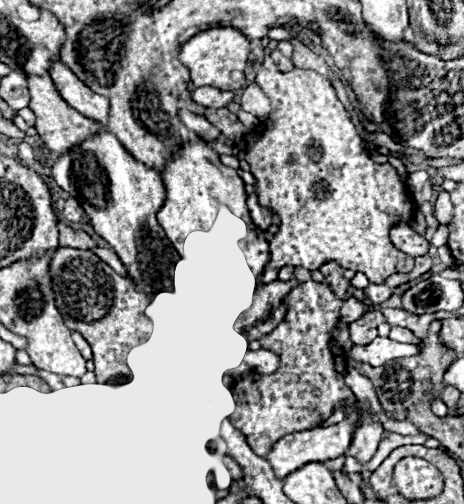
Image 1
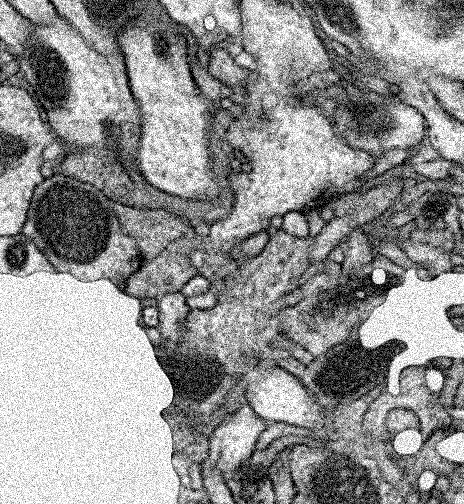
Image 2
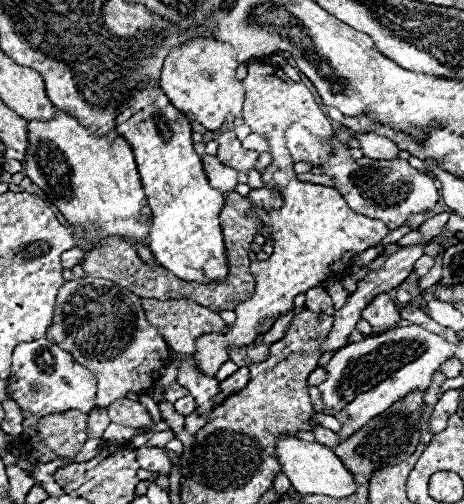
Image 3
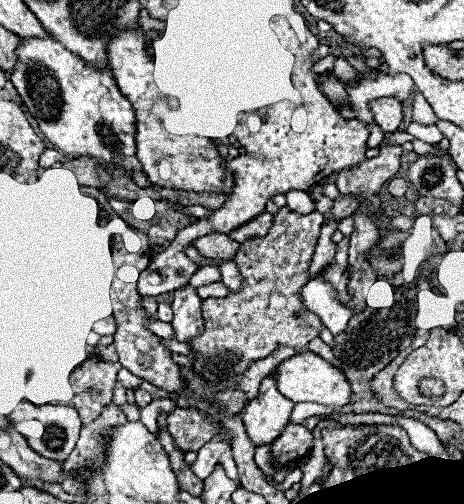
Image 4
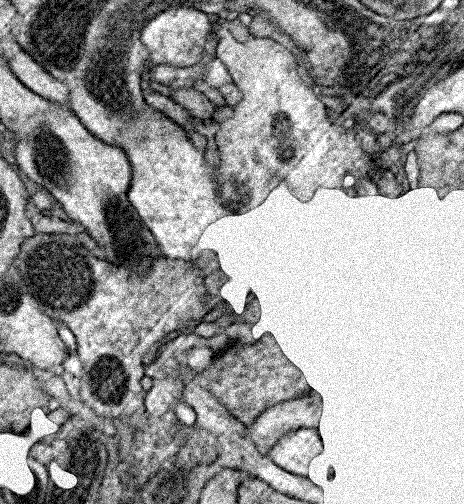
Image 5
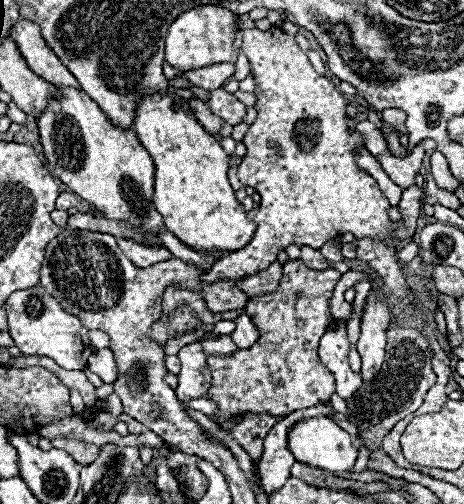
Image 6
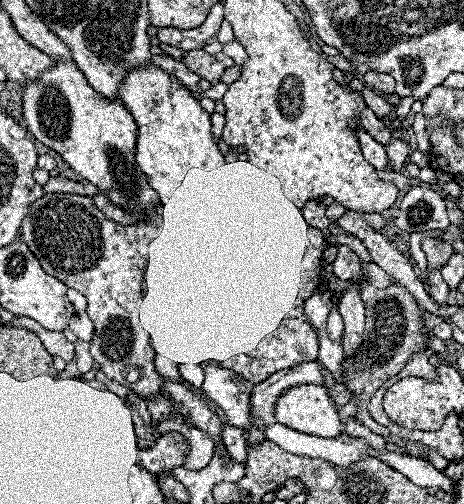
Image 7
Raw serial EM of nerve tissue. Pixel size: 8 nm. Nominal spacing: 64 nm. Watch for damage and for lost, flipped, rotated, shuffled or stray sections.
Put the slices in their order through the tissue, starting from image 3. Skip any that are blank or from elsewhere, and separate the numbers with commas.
3, 2, 4, 6, 7, 5, 1

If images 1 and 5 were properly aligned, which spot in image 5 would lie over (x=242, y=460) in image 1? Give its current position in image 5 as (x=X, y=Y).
(x=231, y=433)

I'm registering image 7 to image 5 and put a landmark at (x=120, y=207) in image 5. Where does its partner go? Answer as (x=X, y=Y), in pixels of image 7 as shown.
(x=128, y=168)

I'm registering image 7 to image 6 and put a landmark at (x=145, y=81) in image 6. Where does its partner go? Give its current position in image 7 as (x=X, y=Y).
(x=127, y=44)

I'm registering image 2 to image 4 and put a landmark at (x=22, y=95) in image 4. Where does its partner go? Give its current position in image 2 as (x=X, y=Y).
(x=33, y=85)

